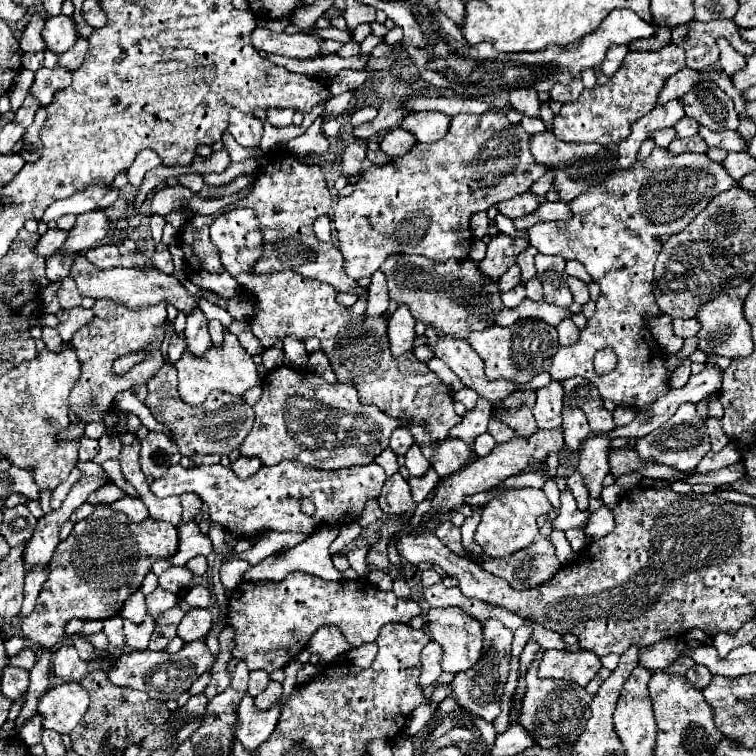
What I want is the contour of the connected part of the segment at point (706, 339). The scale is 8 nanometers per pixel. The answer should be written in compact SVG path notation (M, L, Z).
M744 281L740 287L730 289L728 293L704 303L698 311L698 321L702 325L702 329L698 331L698 343L700 343L700 351L704 353L718 353L722 357L748 357L752 353L752 335L750 335L750 325L746 323L744 315L742 315L742 305L744 299L748 295L748 291L752 289L750 281Z

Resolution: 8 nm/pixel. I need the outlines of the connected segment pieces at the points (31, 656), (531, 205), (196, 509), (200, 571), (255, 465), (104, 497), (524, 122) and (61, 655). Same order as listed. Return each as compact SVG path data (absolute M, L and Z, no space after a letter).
M22 649L18 655L10 657L8 663L10 663L10 667L20 667L20 669L30 671L34 667L34 663L36 663L36 653L32 649Z
M526 191L524 195L514 195L512 199L506 199L504 203L498 203L498 211L504 213L506 217L510 217L510 219L516 219L516 217L524 217L524 215L536 211L538 205L540 205L538 195Z
M184 493L184 495L180 495L180 503L184 507L184 513L182 513L182 521L184 523L188 523L192 519L198 519L202 501L200 501L200 497L196 493Z
M196 555L196 557L192 557L192 559L186 563L186 567L188 567L190 571L194 571L194 575L204 575L204 573L206 573L206 567L208 567L208 561L206 561L206 557Z
M240 457L240 459L236 459L234 463L232 463L232 471L236 473L236 477L238 479L246 479L246 477L250 477L250 475L254 475L258 469L260 469L260 459L256 459L256 457Z
M106 483L100 489L96 489L94 493L90 493L90 501L92 503L106 503L106 501L116 501L120 497L126 497L126 491L122 491L120 487L116 487L114 483Z
M523 116L520 125L529 134L541 133L546 130L545 124L540 117Z
M62 645L52 659L52 671L62 681L80 681L88 673L88 663L82 661L72 645Z

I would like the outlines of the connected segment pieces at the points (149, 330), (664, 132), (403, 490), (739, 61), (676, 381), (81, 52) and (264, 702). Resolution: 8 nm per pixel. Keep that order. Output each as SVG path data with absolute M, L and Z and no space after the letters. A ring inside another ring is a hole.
M98 299L92 311L94 311L92 323L78 329L70 341L70 347L76 351L82 365L82 375L70 391L70 409L86 423L94 423L94 421L104 423L108 409L114 407L114 397L118 391L132 389L134 385L140 383L148 383L148 379L152 379L152 375L156 375L156 371L164 365L164 359L160 355L160 345L164 335L166 303L162 301L146 309L128 309L108 299ZM130 353L144 353L146 359L136 363L124 375L116 375L112 371L114 361Z
M670 127L670 129L658 129L658 131L654 131L650 137L654 137L656 139L656 145L658 147L668 147L670 145L670 141L676 137L676 131Z
M394 473L392 477L386 479L386 483L382 487L382 497L378 497L378 505L386 517L388 515L400 515L408 509L414 509L410 485L400 473Z
M718 39L718 47L720 47L720 65L728 77L732 77L736 71L744 69L746 57L740 55L726 39Z
M686 357L686 359L682 359L680 363L678 363L678 367L674 369L674 373L672 373L672 377L670 377L670 387L672 389L678 389L688 381L688 377L692 375L690 373L690 357Z
M80 37L80 39L78 39L78 43L74 43L74 47L72 47L72 49L68 49L64 55L60 55L58 65L68 67L68 69L72 69L72 71L74 71L74 69L82 63L82 59L84 59L84 55L86 55L86 51L88 51L88 47L90 47L88 39L86 39L86 37Z
M272 681L260 695L254 697L254 705L258 711L268 711L280 701L280 695L282 695L282 685Z

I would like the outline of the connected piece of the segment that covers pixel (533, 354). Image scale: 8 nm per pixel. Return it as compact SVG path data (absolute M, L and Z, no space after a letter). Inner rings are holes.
M520 319L510 327L488 327L484 331L472 331L468 343L484 361L484 373L488 379L512 379L512 383L524 385L538 373L550 369L552 355L558 349L558 333L552 325L540 319Z

